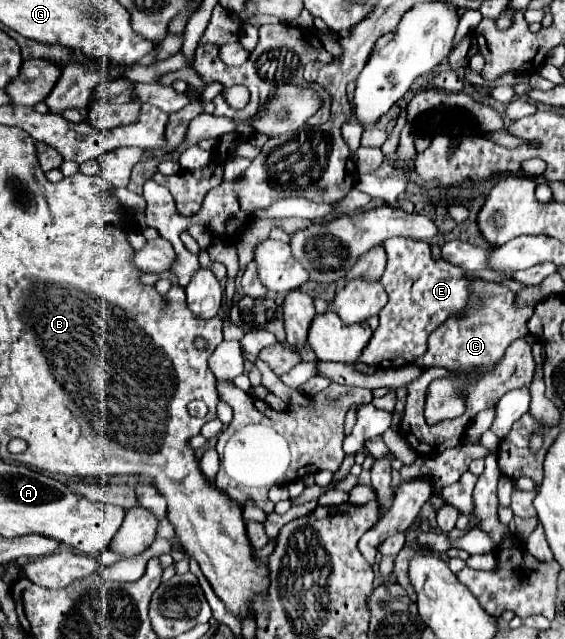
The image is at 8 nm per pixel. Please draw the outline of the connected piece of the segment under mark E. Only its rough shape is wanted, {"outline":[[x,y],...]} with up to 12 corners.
{"outline":[[391,238],[389,302],[359,362],[413,364],[469,308],[473,278],[423,240]]}

